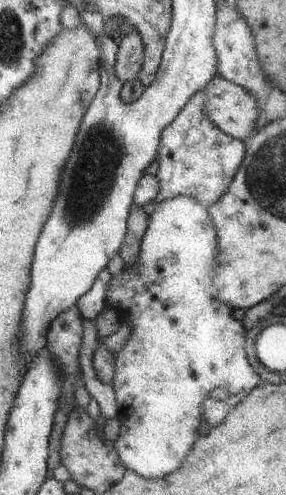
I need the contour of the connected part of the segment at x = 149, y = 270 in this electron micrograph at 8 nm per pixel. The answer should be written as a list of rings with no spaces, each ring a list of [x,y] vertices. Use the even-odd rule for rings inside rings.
[[[185,196],[159,202],[148,217],[139,263],[112,276],[107,291],[109,314],[117,307],[129,311],[127,319],[133,327],[127,344],[115,353],[112,386],[121,413],[118,419],[120,434],[114,445],[125,467],[133,473],[141,473],[141,477],[165,477],[181,465],[187,453],[192,452],[191,447],[195,447],[200,437],[199,425],[204,415],[205,395],[209,391],[227,389],[230,394],[244,397],[262,381],[247,361],[243,349],[245,327],[243,321],[233,315],[236,308],[221,298],[213,301],[213,279],[215,283],[219,273],[217,247],[219,241],[207,206]]]

